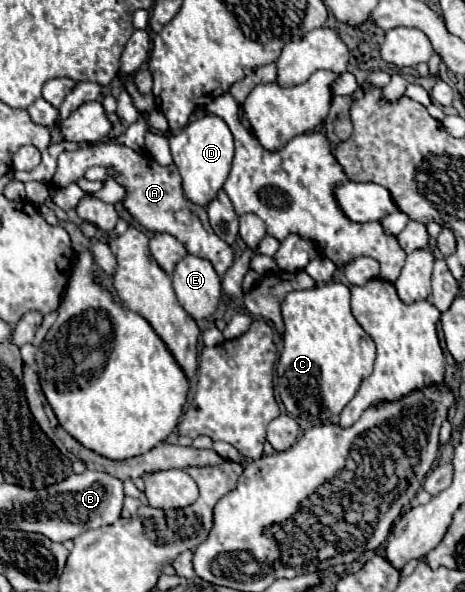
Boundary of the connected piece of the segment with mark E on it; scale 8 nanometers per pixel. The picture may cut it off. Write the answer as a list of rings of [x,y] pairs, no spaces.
[[[186,255],[178,261],[172,283],[180,305],[196,319],[210,317],[220,303],[220,277],[212,263],[198,255]]]

